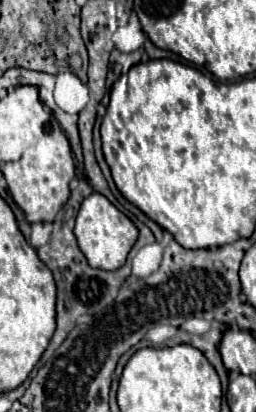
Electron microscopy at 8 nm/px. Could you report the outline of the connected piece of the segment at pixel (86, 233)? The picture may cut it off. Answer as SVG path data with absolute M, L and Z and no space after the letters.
M94 191L92 195L88 195L78 211L76 217L76 227L74 227L74 235L78 239L80 251L86 255L90 267L96 269L106 269L106 271L114 271L118 267L122 267L122 263L128 257L128 251L132 249L134 241L138 239L138 229L136 225L120 211L116 209L102 193Z

